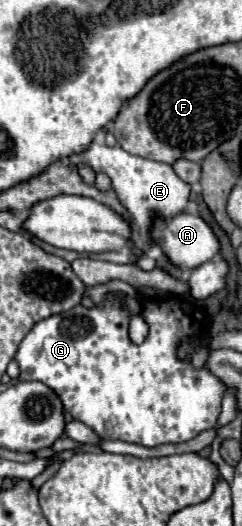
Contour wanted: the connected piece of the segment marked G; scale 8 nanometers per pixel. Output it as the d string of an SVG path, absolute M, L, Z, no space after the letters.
M178 295L150 297L144 299L140 306L141 316L148 323L148 337L142 345L132 345L128 337L128 311L114 297L108 297L108 303L92 309L72 307L70 311L38 321L22 339L16 353L20 379L42 381L54 389L62 399L66 413L70 413L76 421L86 423L102 439L120 439L144 447L190 441L198 433L216 425L222 395L226 391L224 383L212 375L210 369L194 369L192 363L178 357L178 349L184 341L194 341L206 333L208 317L196 303Z

